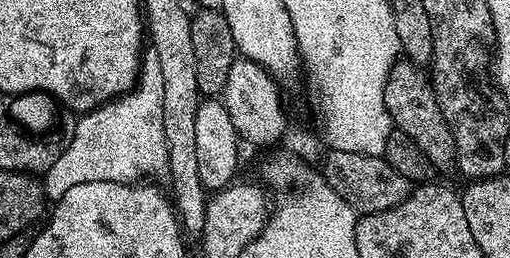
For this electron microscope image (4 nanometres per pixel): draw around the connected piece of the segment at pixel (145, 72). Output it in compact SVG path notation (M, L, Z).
M150 46L141 51L140 72L137 83L126 94L120 95L93 110L85 111L77 124L73 125L63 152L51 168L44 172L42 181L45 197L52 202L59 201L65 192L80 183L134 182L148 170L165 169L168 165L168 144L165 140L162 64L158 52Z

